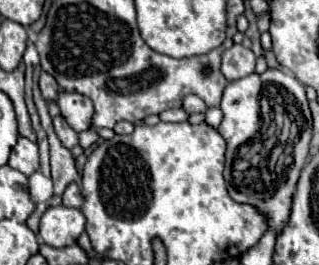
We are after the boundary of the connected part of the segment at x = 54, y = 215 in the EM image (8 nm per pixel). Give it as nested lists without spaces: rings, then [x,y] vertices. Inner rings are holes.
[[[49,207],[41,217],[39,237],[51,247],[69,247],[77,243],[77,237],[85,229],[85,217],[79,209]]]

